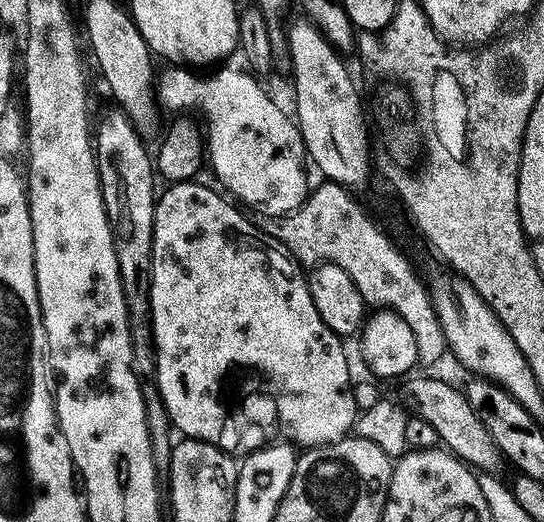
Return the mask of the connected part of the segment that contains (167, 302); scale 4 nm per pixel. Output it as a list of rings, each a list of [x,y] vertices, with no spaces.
[[[190,181],[168,186],[168,191],[164,195],[162,192],[155,204],[152,267],[149,278],[150,326],[154,350],[159,350],[155,355],[155,383],[159,386],[157,394],[164,403],[172,428],[178,434],[180,431],[180,436],[211,443],[232,457],[246,457],[268,446],[267,426],[275,418],[279,418],[280,429],[292,439],[288,440],[296,448],[328,447],[341,442],[356,430],[361,416],[355,400],[353,382],[351,383],[351,363],[347,360],[346,349],[343,348],[344,340],[321,319],[310,295],[308,276],[291,252],[260,228],[259,232],[257,228],[251,227],[250,221],[242,215],[244,212],[230,198],[224,197],[214,186],[206,187],[199,182]]]

